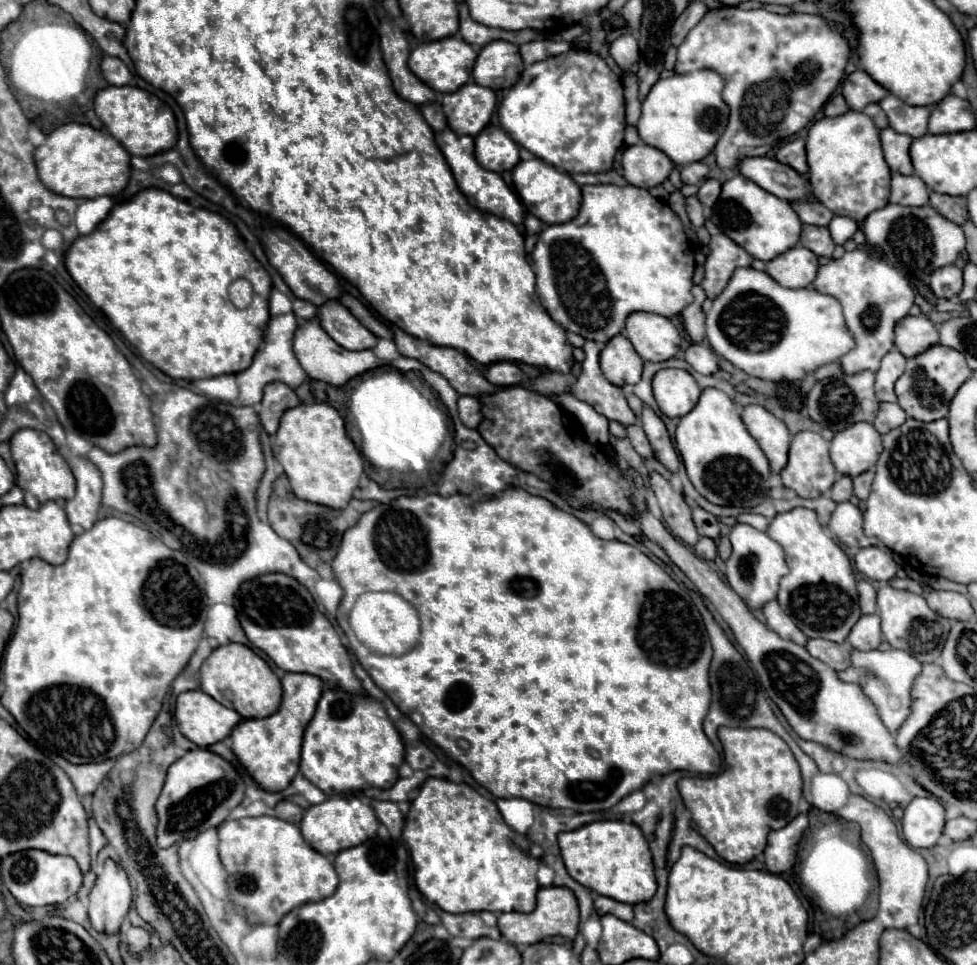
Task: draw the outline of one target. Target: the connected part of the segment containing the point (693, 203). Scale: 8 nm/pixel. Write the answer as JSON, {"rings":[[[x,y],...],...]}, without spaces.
{"rings":[[[689,196],[685,200],[685,210],[689,214],[689,220],[693,222],[693,226],[703,226],[705,216],[703,216],[703,204],[697,200],[697,196]]]}

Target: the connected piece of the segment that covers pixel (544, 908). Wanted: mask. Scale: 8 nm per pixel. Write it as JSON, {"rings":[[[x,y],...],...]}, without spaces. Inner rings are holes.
{"rings":[[[559,886],[539,888],[537,892],[537,906],[533,912],[505,912],[497,916],[497,928],[501,930],[503,938],[515,946],[519,944],[535,944],[543,938],[551,936],[563,936],[567,940],[573,940],[579,928],[579,904],[575,902],[575,894],[571,890],[563,890]]]}

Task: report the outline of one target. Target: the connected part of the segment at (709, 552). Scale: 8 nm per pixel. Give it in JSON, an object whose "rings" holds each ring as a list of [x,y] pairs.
{"rings":[[[705,536],[699,538],[699,542],[693,548],[695,548],[697,556],[703,560],[715,560],[715,556],[717,556],[717,546],[715,546],[715,540],[711,540],[711,538],[705,538]]]}

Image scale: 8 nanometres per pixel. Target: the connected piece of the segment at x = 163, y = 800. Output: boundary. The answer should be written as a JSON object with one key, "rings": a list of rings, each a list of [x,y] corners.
{"rings":[[[189,750],[183,758],[175,760],[167,770],[167,780],[163,784],[163,790],[155,802],[157,812],[157,846],[169,848],[181,840],[191,840],[197,834],[205,832],[211,826],[219,826],[229,818],[229,812],[239,806],[243,800],[243,776],[237,768],[233,768],[229,762],[225,762],[221,756],[209,752],[209,750]]]}

